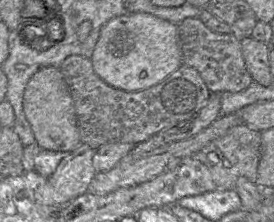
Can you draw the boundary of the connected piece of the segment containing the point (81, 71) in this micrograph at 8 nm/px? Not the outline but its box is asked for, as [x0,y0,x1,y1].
[60,55,211,150]

